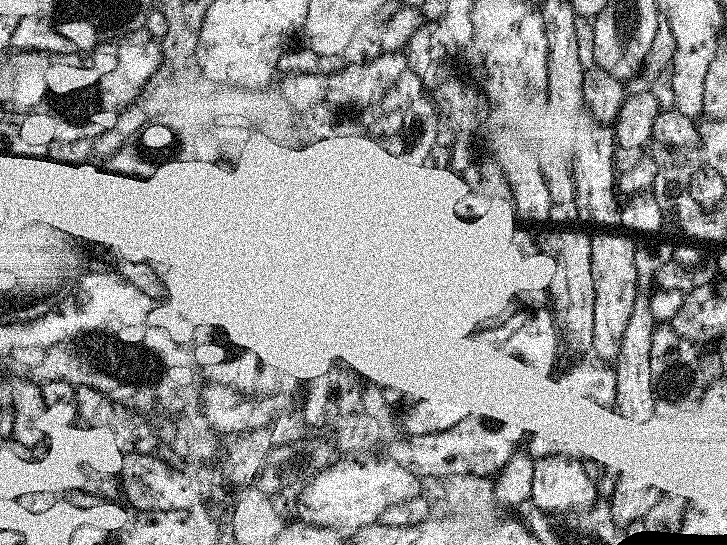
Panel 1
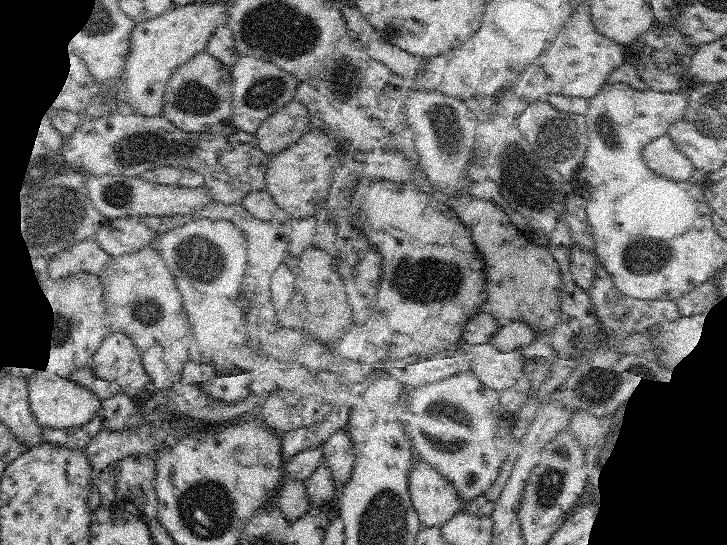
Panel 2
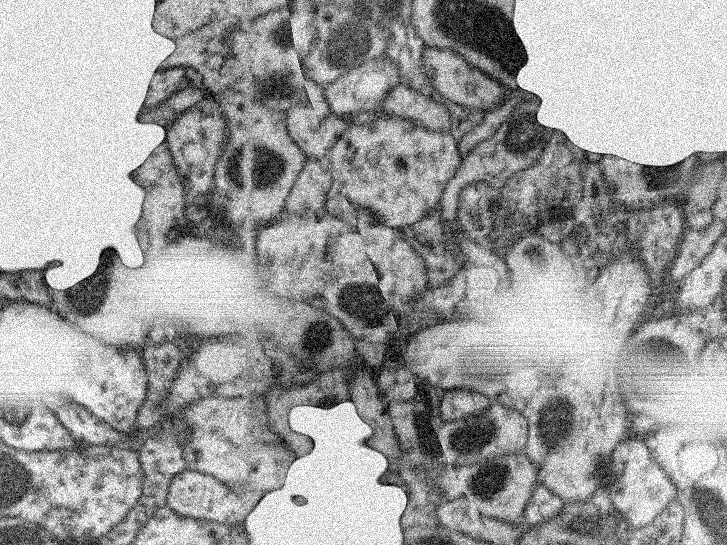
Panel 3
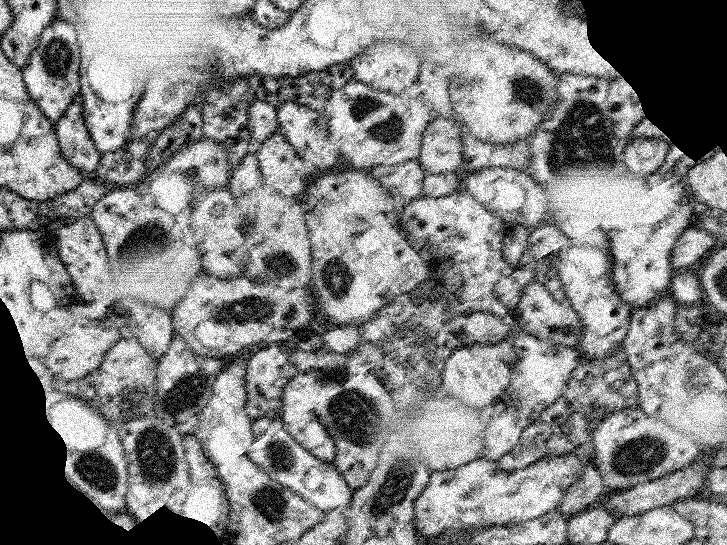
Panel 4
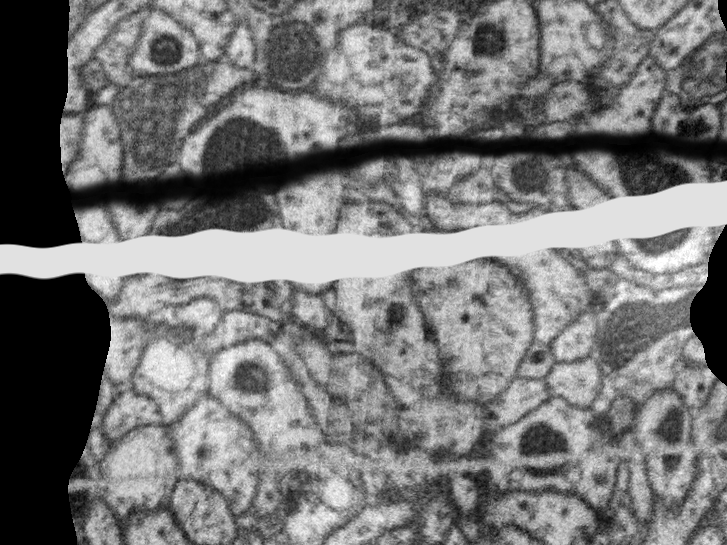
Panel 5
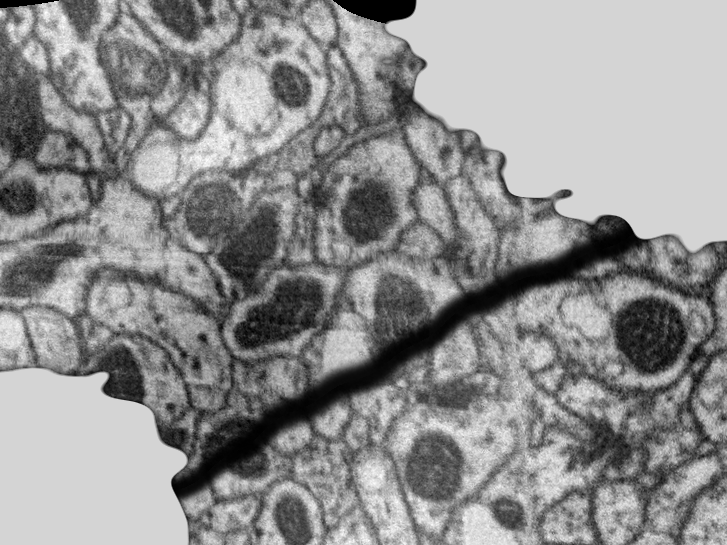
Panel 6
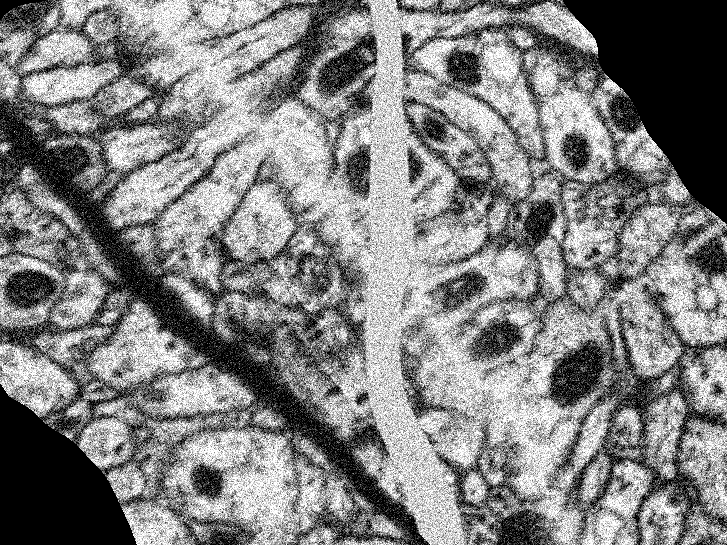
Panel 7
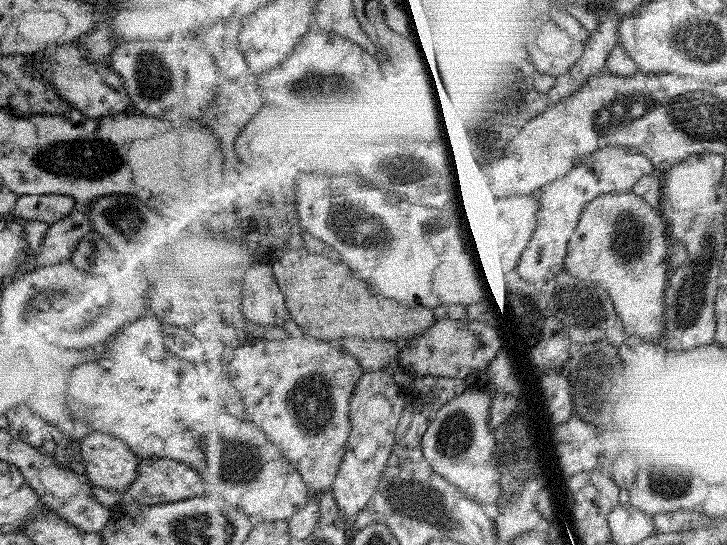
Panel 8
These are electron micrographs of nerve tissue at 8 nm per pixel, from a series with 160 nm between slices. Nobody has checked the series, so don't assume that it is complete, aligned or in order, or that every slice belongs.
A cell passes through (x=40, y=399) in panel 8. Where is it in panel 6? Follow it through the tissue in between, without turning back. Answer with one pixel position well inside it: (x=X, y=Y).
(x=628, y=418)

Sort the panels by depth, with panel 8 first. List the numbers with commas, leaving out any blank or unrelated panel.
8, 6, 2, 5, 3, 4, 7, 1

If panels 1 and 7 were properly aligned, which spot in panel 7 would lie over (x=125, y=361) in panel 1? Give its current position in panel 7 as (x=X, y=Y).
(x=561, y=419)

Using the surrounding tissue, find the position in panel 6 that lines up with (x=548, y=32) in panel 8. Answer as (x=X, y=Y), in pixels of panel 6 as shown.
(x=154, y=161)

